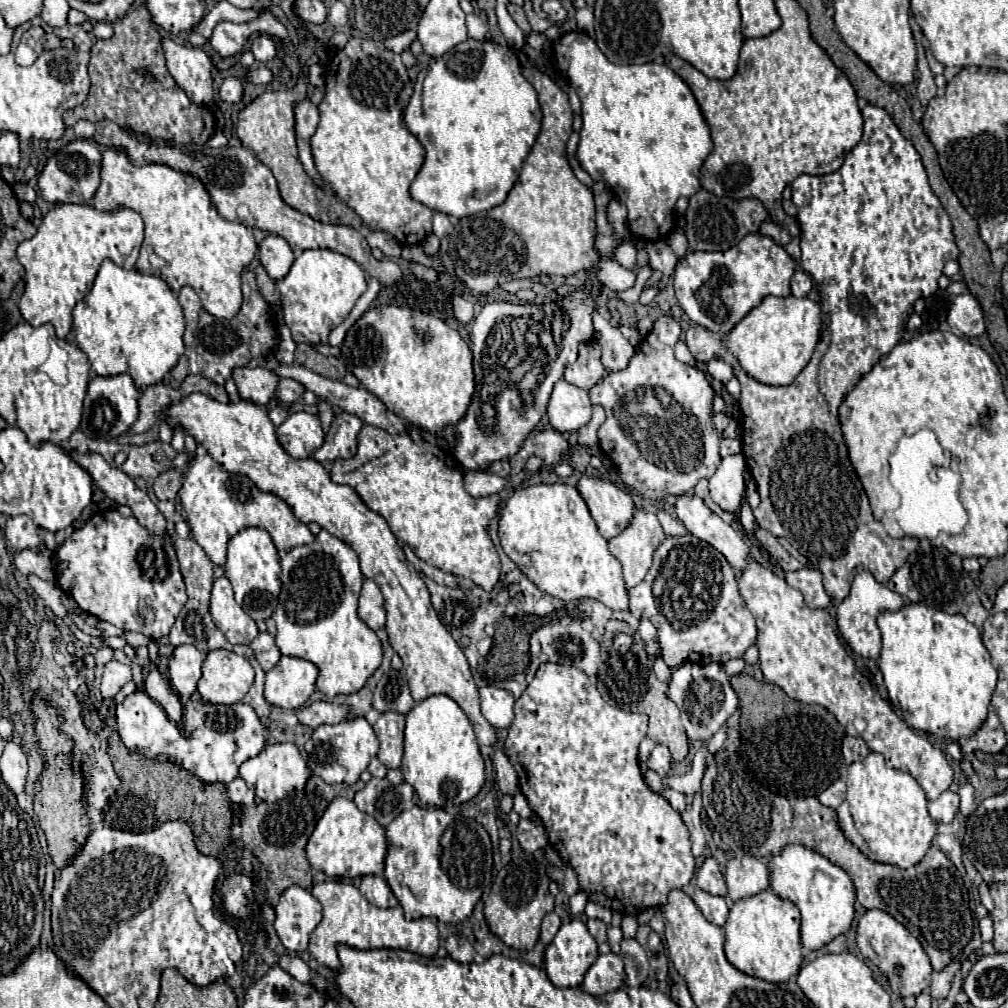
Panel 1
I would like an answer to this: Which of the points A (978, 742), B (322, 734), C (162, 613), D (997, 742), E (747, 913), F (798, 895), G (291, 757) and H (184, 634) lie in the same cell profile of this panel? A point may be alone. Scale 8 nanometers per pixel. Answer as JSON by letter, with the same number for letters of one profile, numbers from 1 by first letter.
{"A":1,"B":2,"C":3,"D":1,"E":4,"F":5,"G":6,"H":7}

